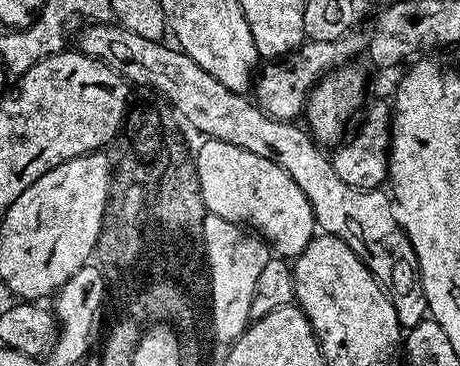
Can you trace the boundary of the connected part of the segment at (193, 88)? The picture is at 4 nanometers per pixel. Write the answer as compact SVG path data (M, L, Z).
M95 22L84 24L77 36L75 45L80 53L106 64L115 74L121 74L129 83L137 82L140 86L149 86L161 94L163 101L177 111L179 117L189 122L193 131L204 134L205 139L234 144L238 148L246 148L246 152L254 152L282 168L298 188L310 200L312 215L317 227L323 233L342 240L370 268L370 272L378 279L388 298L394 304L394 312L398 316L401 327L411 328L420 323L423 318L429 317L426 292L422 288L422 276L418 256L402 228L396 219L396 207L389 195L383 189L363 190L362 188L350 188L350 184L344 183L339 178L338 172L334 172L331 157L318 145L315 138L308 133L303 125L292 120L271 118L265 110L260 109L251 97L244 94L235 94L226 84L214 80L210 72L206 72L189 54L177 48L175 45L163 46L163 41L147 39L126 27L109 22Z

